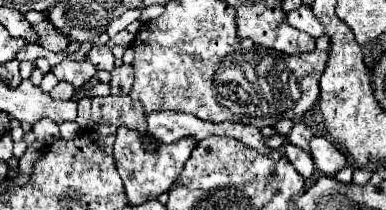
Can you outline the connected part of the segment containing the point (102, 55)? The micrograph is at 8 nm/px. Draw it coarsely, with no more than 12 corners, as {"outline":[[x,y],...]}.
{"outline":[[94,46],[86,58],[98,70],[114,68],[108,46]]}

